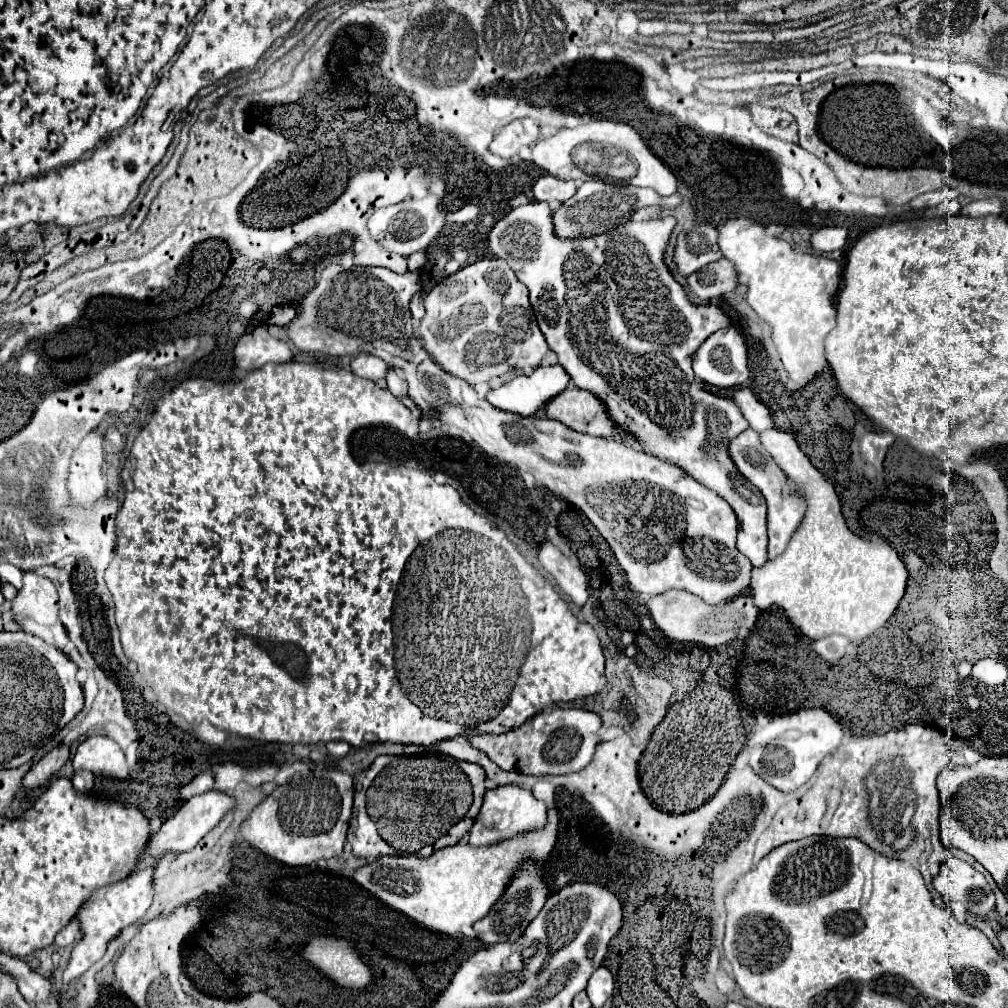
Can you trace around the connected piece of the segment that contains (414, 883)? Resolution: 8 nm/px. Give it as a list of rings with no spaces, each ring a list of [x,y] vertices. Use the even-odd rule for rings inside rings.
[[[550,809],[548,827],[544,827],[544,831],[534,831],[522,835],[520,839],[510,839],[492,847],[470,847],[468,843],[456,843],[452,847],[434,851],[424,859],[416,855],[380,857],[358,869],[354,873],[354,879],[364,889],[372,891],[380,901],[412,917],[416,923],[422,923],[424,927],[438,933],[456,935],[464,925],[472,925],[490,911],[490,907],[496,903],[496,899],[500,899],[504,887],[508,885],[508,879],[512,879],[516,867],[524,859],[548,859],[556,843],[556,831],[558,813],[556,809]]]

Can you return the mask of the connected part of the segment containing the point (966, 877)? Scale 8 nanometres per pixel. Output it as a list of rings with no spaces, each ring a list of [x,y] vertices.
[[[950,857],[942,863],[940,875],[934,879],[934,887],[946,903],[960,901],[974,915],[986,917],[994,909],[994,893],[986,877],[958,857]]]

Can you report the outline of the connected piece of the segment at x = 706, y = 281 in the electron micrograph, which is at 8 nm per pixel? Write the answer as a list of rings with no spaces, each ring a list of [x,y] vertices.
[[[720,259],[692,273],[686,279],[686,283],[694,297],[698,297],[700,301],[710,301],[710,299],[720,299],[726,293],[734,291],[738,279],[732,263],[728,263],[726,259]]]

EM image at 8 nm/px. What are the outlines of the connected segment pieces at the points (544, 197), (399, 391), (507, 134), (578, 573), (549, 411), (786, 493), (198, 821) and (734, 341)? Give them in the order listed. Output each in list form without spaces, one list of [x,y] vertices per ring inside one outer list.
[[[544,175],[534,185],[536,201],[558,201],[564,203],[576,193],[576,185],[572,181],[562,181],[552,175]]]
[[[390,369],[390,373],[388,373],[388,389],[392,391],[392,395],[394,397],[398,397],[398,399],[402,399],[402,397],[406,397],[408,395],[408,383],[406,383],[406,379],[398,373],[398,371],[394,371],[394,369]]]
[[[524,117],[502,127],[500,133],[492,139],[490,151],[498,157],[508,159],[514,157],[520,151],[520,147],[532,145],[536,141],[538,141],[538,125],[534,123],[534,119]]]
[[[544,543],[538,553],[538,561],[542,567],[556,579],[558,587],[572,599],[574,605],[582,607],[588,599],[586,591],[586,575],[578,567],[576,561],[564,557],[558,547],[552,543]]]
[[[568,385],[560,395],[550,399],[544,405],[544,415],[586,435],[622,437],[622,433],[616,431],[614,423],[608,419],[606,407],[602,407],[592,393],[576,389],[574,385]]]
[[[746,429],[740,437],[736,437],[730,443],[728,451],[730,451],[738,471],[742,475],[746,475],[746,479],[750,483],[754,483],[762,491],[762,495],[766,499],[766,505],[768,505],[768,539],[770,539],[770,543],[768,543],[768,559],[776,559],[778,555],[782,555],[782,551],[786,549],[792,533],[800,525],[800,519],[804,517],[804,499],[800,499],[796,495],[796,489],[792,487],[792,483],[788,483],[788,479],[784,479],[784,473],[764,453],[764,449],[760,447],[760,439],[758,439],[756,431]]]
[[[210,789],[206,793],[200,793],[200,795],[194,795],[192,799],[188,799],[184,805],[178,807],[178,811],[174,813],[174,817],[170,817],[168,821],[164,821],[162,829],[160,829],[160,835],[156,835],[154,839],[154,845],[156,849],[154,855],[160,855],[162,851],[176,851],[176,853],[182,853],[182,851],[190,851],[206,833],[210,833],[232,809],[236,807],[236,799],[230,797],[228,793],[224,791],[218,791],[218,789]]]
[[[734,327],[710,335],[692,359],[698,379],[716,387],[736,387],[748,381],[748,349]]]

